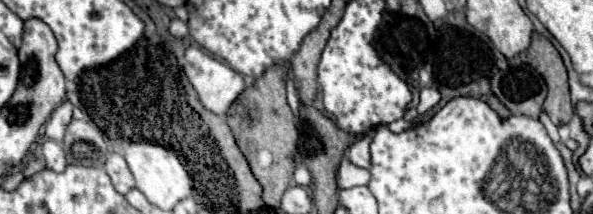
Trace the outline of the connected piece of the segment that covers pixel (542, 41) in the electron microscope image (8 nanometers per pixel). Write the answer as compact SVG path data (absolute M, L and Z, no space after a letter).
M540 33L532 35L530 47L520 55L524 63L532 65L548 85L548 97L544 99L544 111L554 125L568 123L574 115L574 107L568 93L568 75L556 47Z

